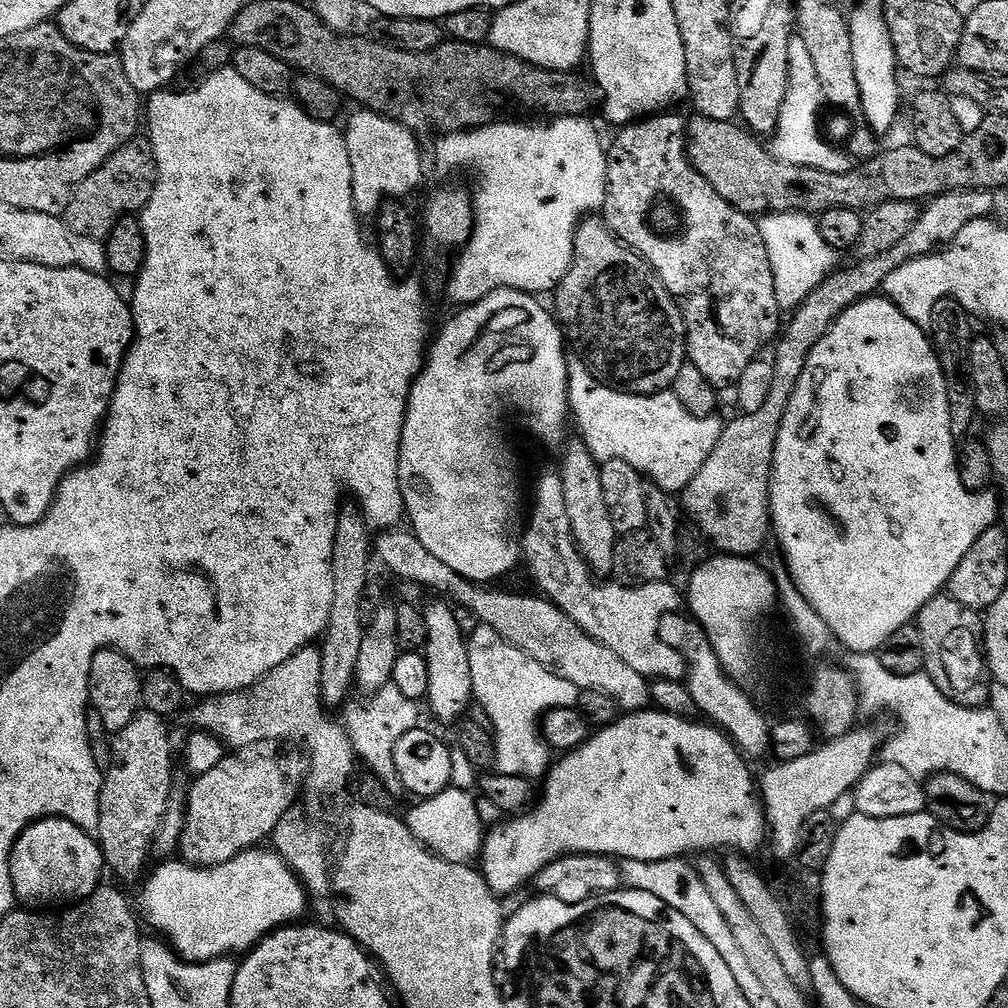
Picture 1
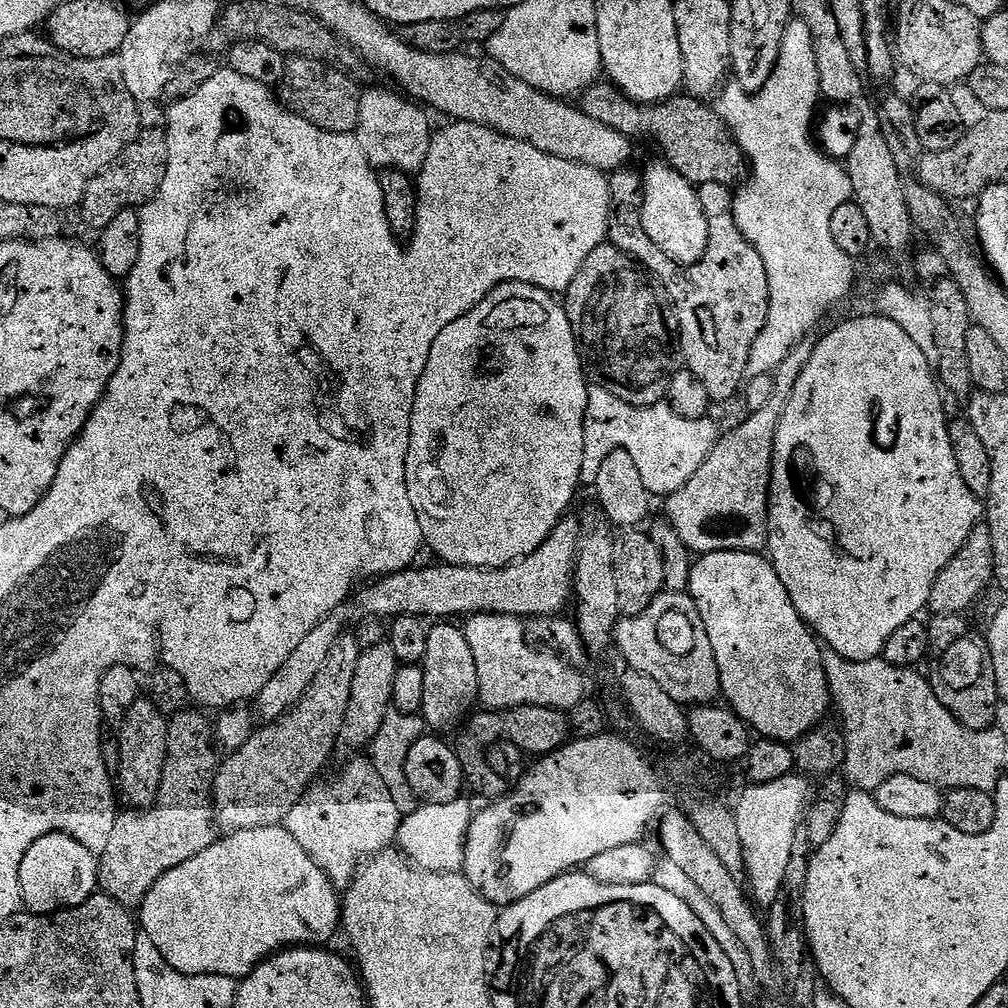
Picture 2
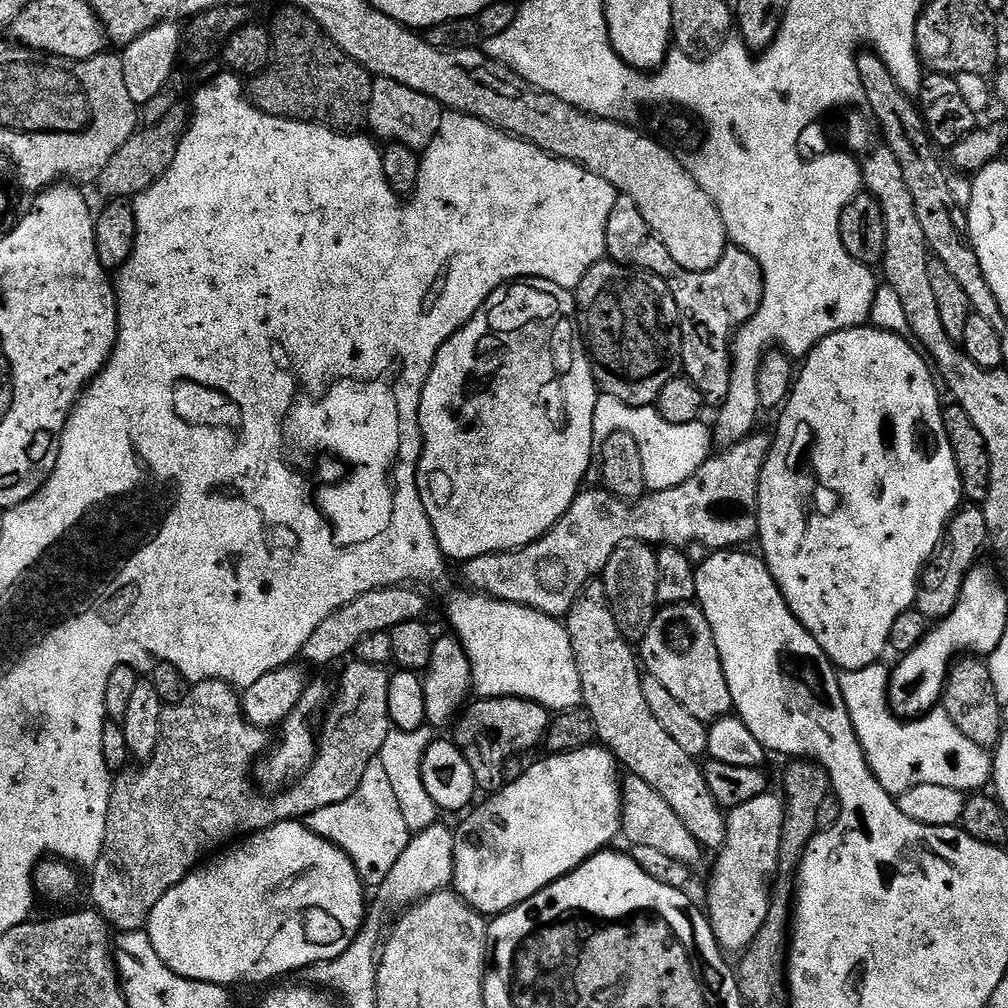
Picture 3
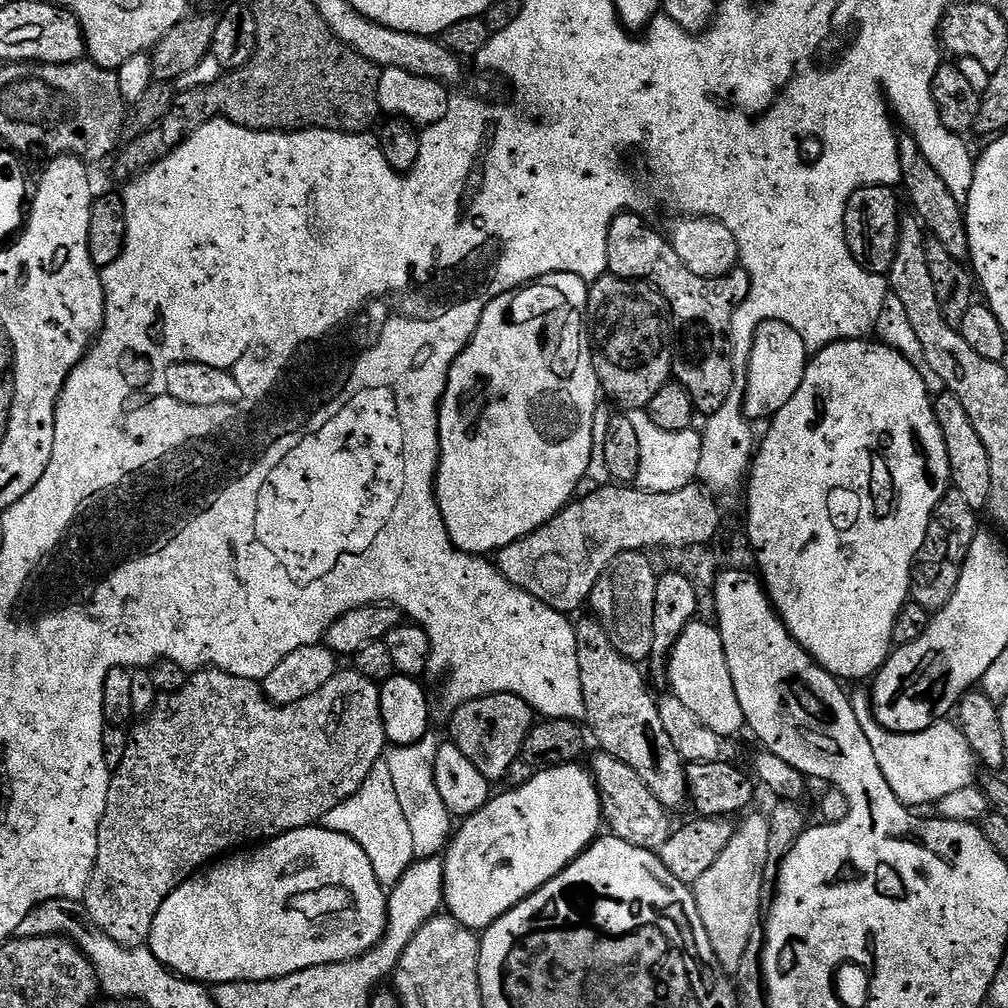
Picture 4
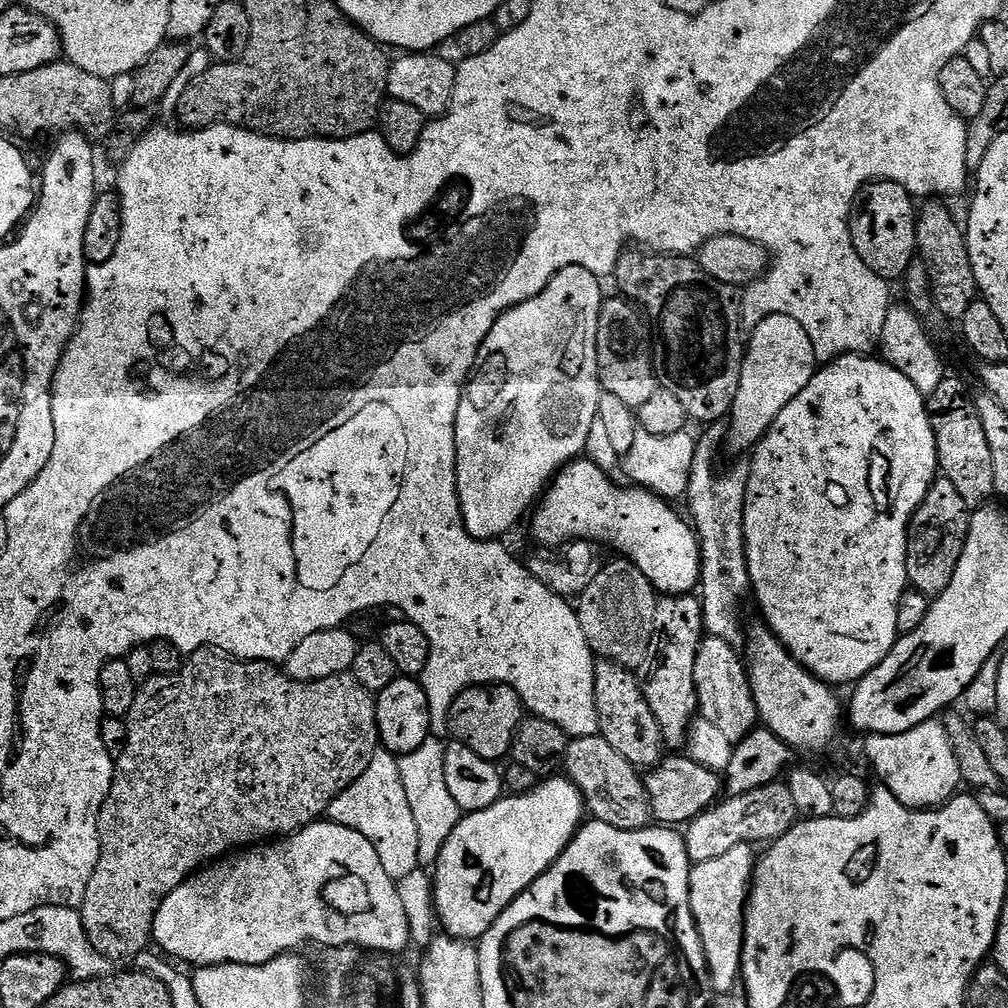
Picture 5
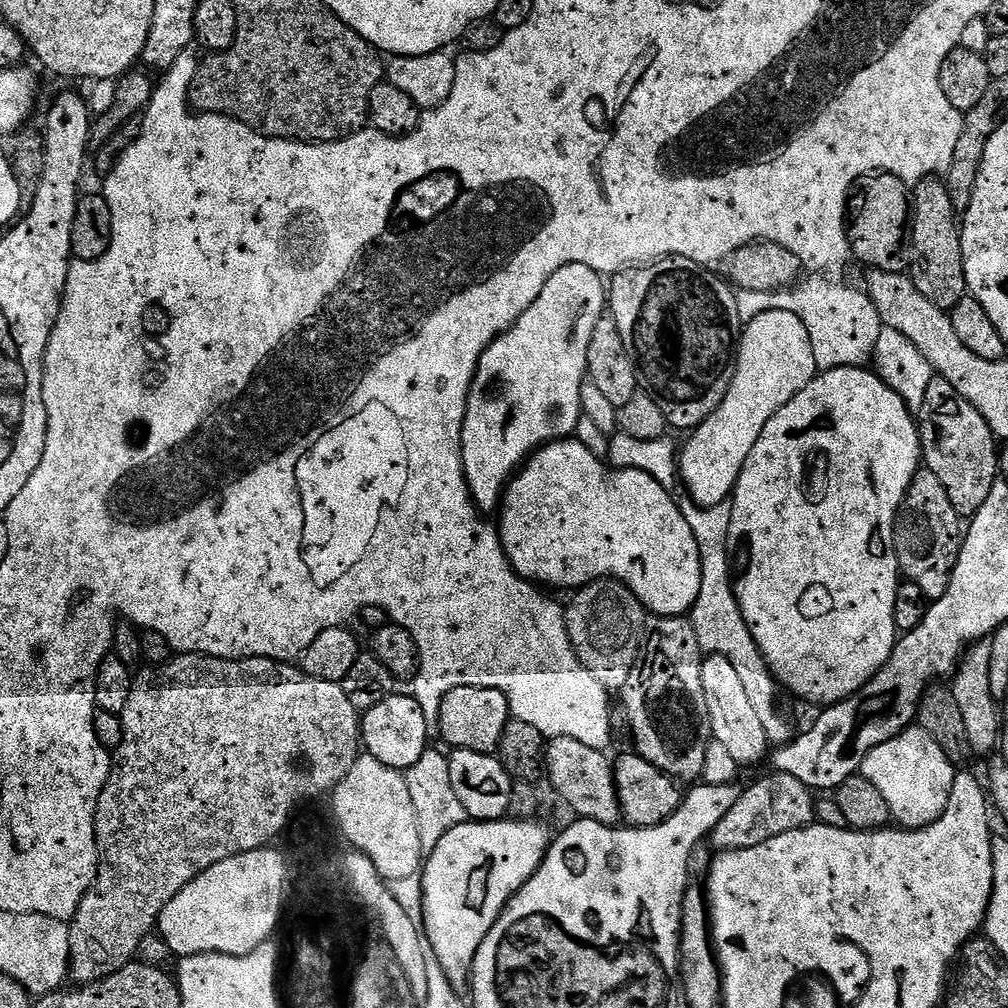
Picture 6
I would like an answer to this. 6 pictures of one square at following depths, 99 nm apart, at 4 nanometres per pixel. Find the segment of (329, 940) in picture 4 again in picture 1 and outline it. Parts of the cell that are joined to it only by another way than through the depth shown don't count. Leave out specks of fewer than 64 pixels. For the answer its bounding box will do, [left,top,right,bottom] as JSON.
[144,846,310,964]

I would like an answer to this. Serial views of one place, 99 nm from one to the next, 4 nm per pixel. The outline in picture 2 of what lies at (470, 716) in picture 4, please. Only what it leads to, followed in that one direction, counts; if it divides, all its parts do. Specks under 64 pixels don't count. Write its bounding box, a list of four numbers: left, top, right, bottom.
[454,704,569,802]

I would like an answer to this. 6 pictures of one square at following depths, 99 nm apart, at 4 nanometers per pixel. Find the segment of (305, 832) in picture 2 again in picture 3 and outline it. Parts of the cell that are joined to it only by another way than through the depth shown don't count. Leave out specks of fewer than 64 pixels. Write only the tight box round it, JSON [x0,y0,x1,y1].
[306,758,410,886]

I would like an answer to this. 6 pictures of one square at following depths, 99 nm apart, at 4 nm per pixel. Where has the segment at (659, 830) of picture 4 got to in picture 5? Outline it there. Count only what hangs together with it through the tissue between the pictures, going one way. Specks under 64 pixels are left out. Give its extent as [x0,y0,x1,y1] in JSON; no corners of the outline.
[563,734,653,832]

